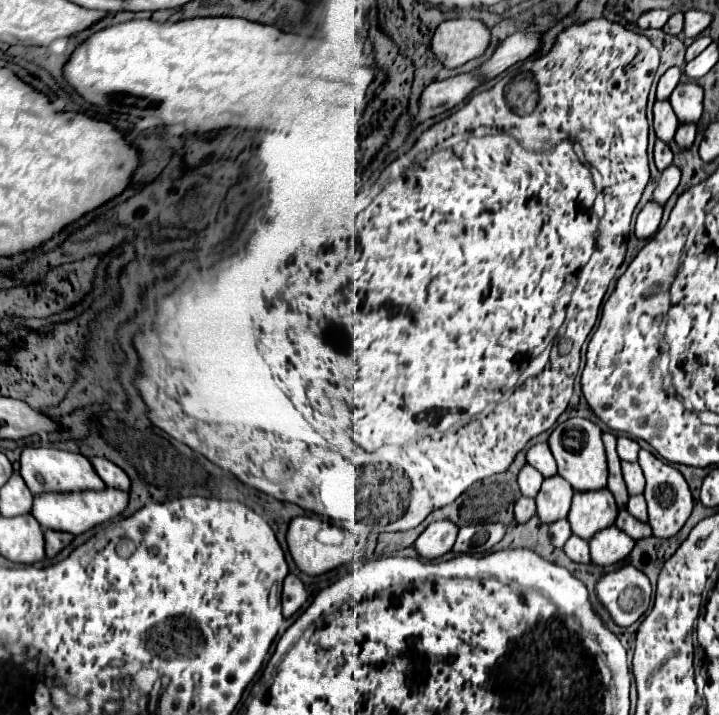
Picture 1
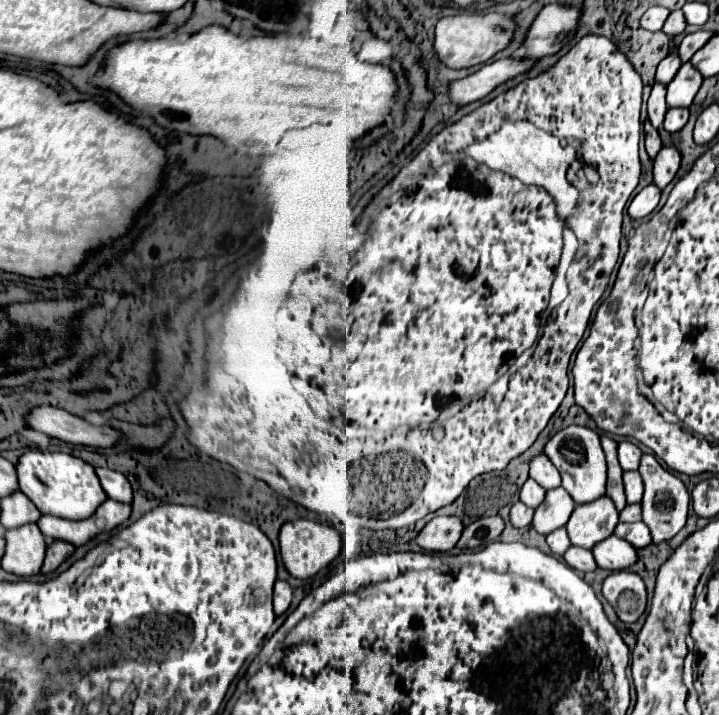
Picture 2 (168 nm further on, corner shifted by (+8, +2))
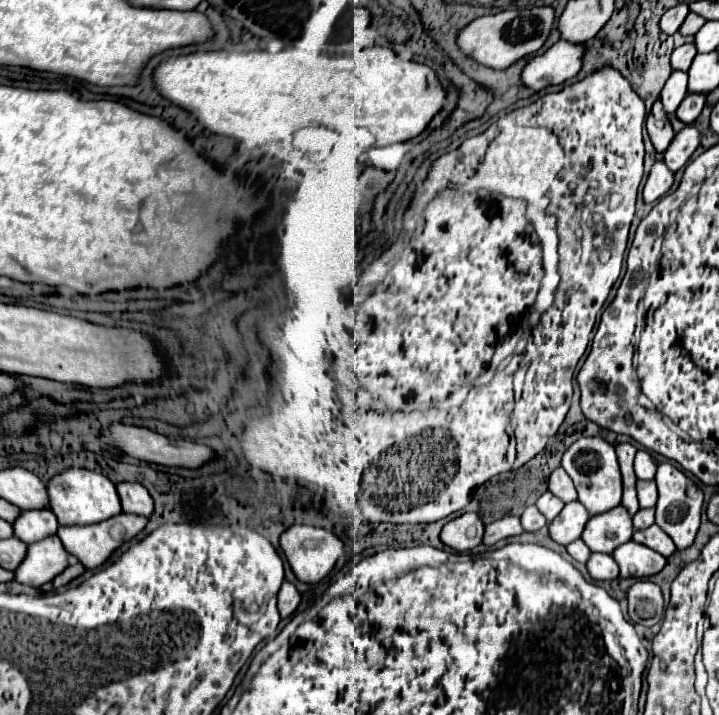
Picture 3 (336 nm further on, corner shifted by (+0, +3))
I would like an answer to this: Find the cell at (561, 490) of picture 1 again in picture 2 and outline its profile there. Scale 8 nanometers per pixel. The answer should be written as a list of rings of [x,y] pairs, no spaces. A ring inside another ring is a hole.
[[[564,488],[548,490],[544,504],[540,504],[536,508],[532,526],[538,534],[548,536],[556,528],[566,526],[566,522],[568,522],[570,514],[574,512],[574,508],[576,508],[576,502],[568,496],[568,492],[564,492]]]

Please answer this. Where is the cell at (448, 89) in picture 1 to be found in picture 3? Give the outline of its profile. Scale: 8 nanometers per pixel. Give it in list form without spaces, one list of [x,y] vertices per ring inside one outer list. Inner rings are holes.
[[[558,41],[548,51],[526,61],[520,73],[520,83],[524,83],[530,91],[540,91],[546,85],[558,85],[578,73],[582,53],[584,47]]]

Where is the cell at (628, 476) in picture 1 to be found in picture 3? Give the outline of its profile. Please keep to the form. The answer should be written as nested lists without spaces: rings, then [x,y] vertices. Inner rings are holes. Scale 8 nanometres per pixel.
[[[638,481],[636,489],[638,489],[640,507],[654,507],[656,505],[658,493],[656,493],[656,483],[654,481]]]

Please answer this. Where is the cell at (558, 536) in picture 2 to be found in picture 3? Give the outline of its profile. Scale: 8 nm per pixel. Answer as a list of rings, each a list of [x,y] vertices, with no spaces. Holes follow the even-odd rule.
[[[576,539],[576,541],[568,543],[568,545],[566,545],[566,551],[568,551],[568,555],[570,555],[572,559],[576,559],[576,561],[580,561],[580,563],[586,563],[586,561],[588,561],[588,555],[590,555],[590,549],[584,545],[582,539]]]

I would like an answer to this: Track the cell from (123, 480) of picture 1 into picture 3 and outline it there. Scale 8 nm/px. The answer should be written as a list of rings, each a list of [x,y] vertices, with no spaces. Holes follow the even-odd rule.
[[[122,481],[122,483],[116,483],[116,489],[122,501],[122,511],[144,515],[144,517],[152,513],[152,497],[140,483]]]

